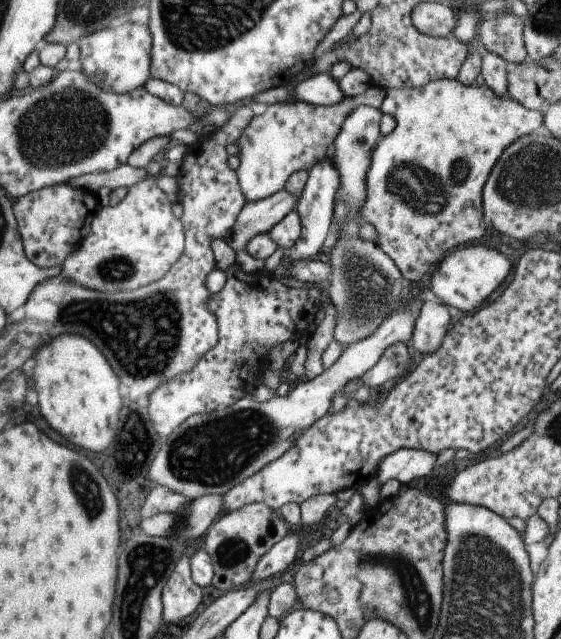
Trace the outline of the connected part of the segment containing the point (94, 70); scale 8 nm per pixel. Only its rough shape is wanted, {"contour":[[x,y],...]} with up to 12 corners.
{"contour":[[127,22],[80,37],[80,70],[117,95],[149,77],[151,34]]}

